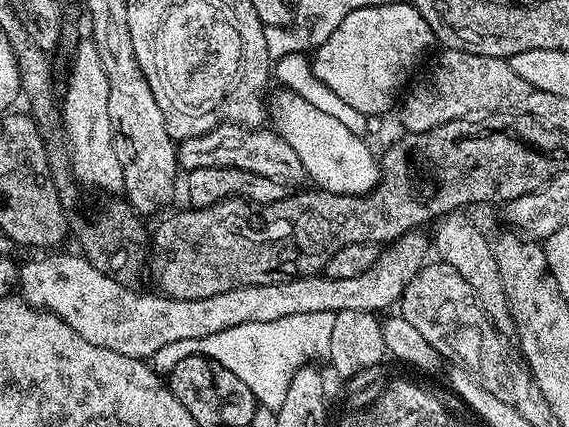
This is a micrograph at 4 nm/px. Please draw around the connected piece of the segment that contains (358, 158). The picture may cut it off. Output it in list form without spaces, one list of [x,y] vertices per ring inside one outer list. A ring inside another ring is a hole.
[[[277,90],[267,100],[267,112],[271,117],[272,127],[278,136],[282,136],[299,154],[308,179],[314,180],[318,189],[348,196],[364,196],[366,192],[376,188],[381,178],[378,157],[364,143],[362,137],[351,134],[343,122],[331,118],[331,114],[323,114],[323,110],[315,110],[311,102],[299,98],[299,94],[288,90]]]

